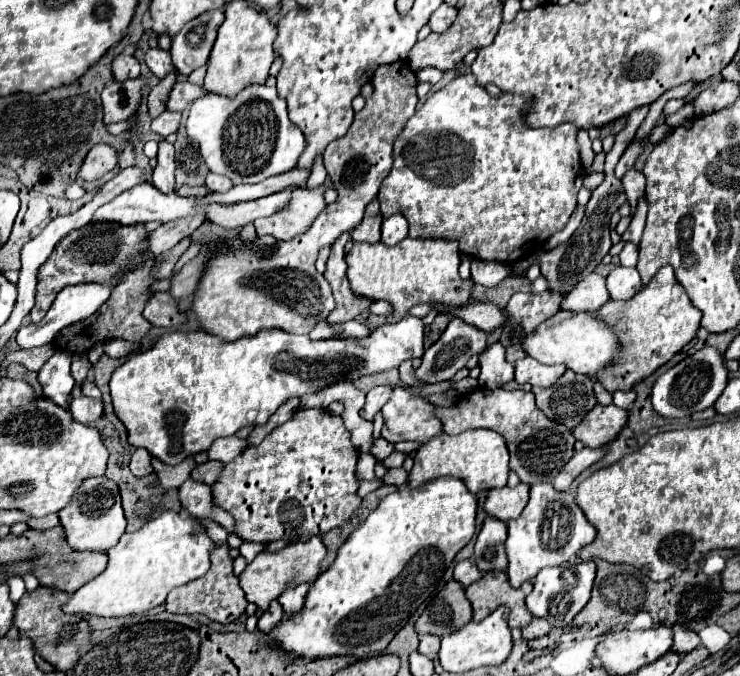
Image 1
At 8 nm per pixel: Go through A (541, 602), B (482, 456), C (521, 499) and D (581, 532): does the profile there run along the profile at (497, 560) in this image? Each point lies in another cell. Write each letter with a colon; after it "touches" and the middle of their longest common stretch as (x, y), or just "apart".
A: apart
B: apart
C: touches (496, 518)
D: touches (504, 546)

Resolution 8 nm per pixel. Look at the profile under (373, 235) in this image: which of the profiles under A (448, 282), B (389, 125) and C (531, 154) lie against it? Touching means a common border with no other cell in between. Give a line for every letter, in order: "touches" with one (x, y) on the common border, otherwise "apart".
A: touches (366, 242)
B: touches (363, 214)
C: touches (380, 208)

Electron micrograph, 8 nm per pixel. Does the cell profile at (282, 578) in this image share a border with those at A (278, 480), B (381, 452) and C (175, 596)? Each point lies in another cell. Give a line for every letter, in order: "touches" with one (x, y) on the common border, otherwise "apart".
A: touches (307, 539)
B: apart
C: touches (242, 589)

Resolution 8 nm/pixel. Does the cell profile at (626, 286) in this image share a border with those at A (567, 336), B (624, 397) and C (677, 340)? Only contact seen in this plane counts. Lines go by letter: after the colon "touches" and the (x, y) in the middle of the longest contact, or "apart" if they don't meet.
A: apart
B: apart
C: touches (630, 298)

